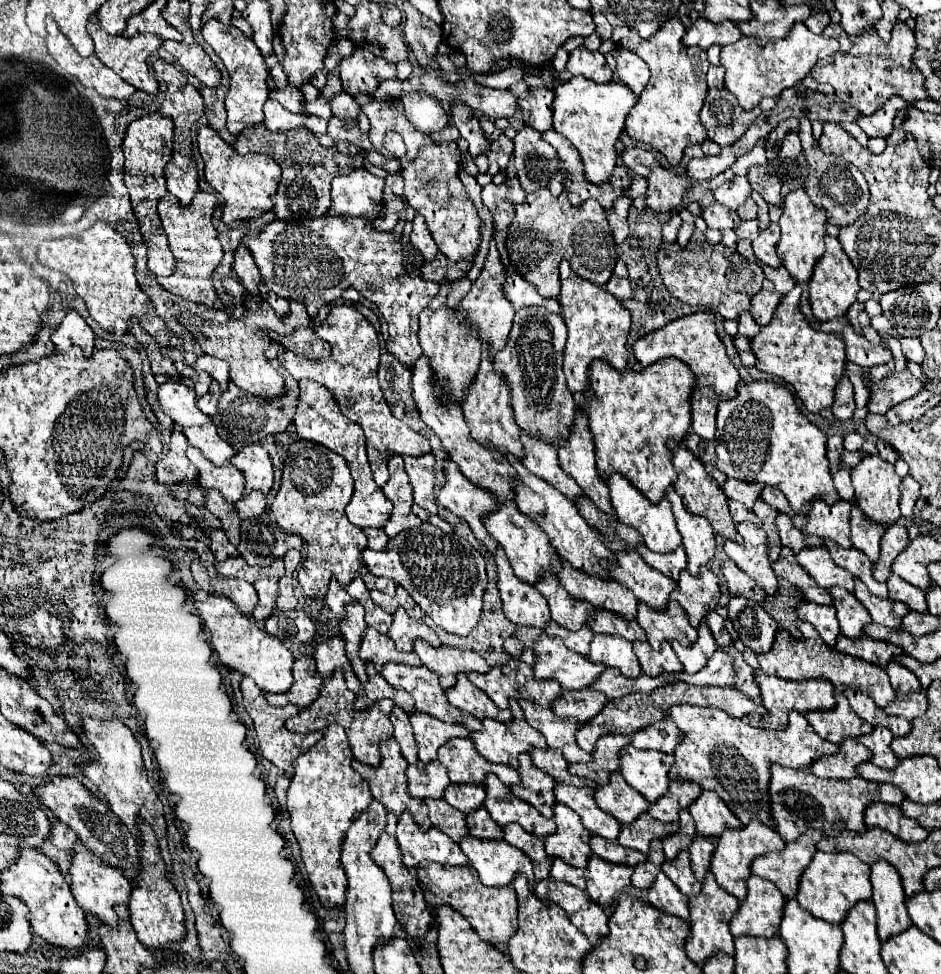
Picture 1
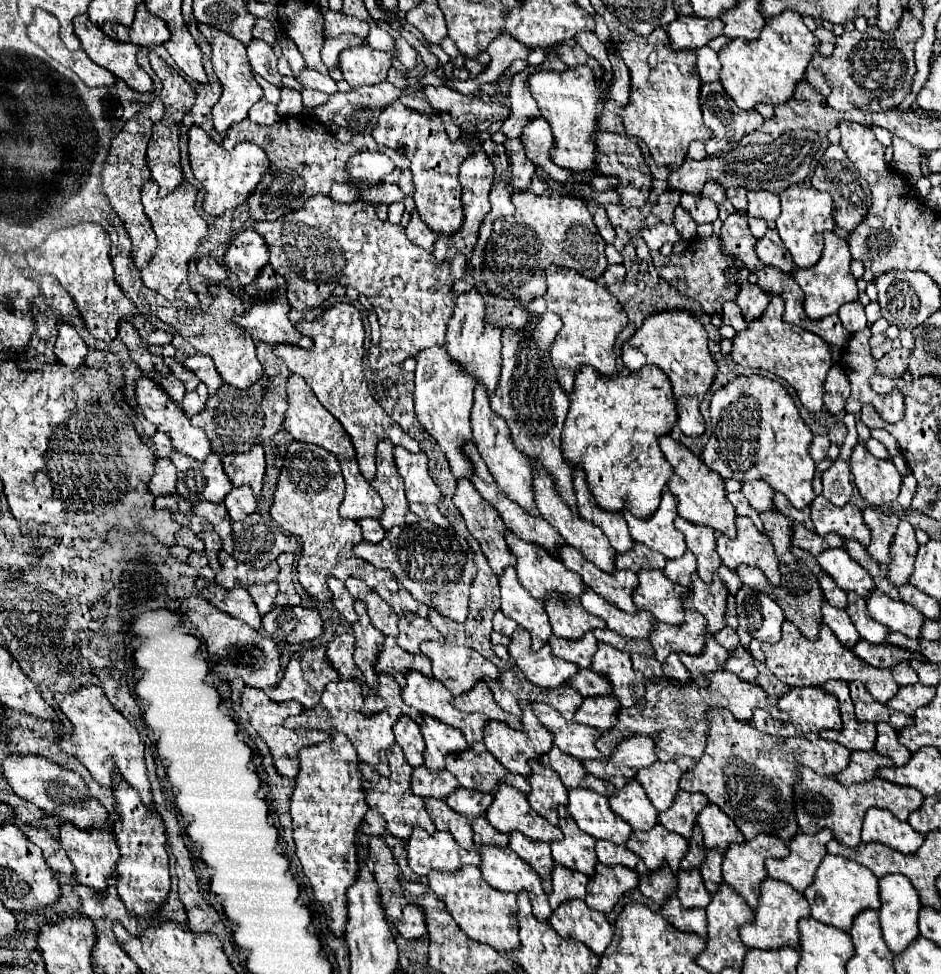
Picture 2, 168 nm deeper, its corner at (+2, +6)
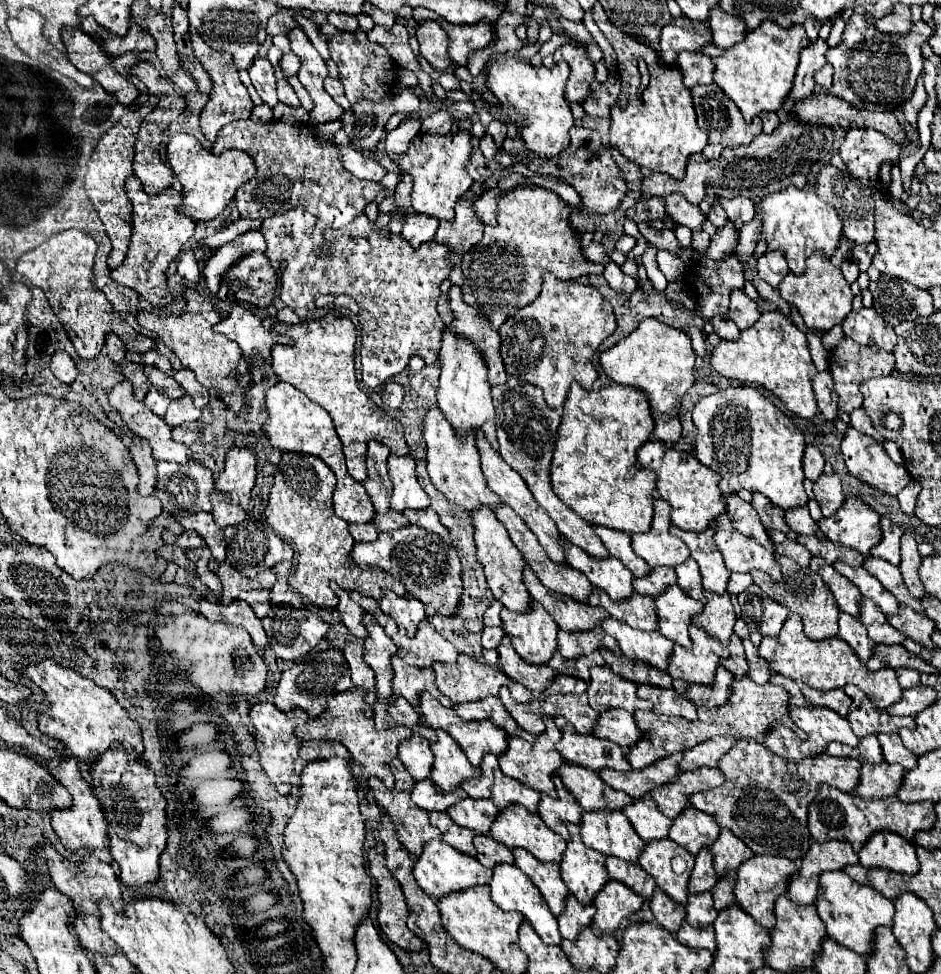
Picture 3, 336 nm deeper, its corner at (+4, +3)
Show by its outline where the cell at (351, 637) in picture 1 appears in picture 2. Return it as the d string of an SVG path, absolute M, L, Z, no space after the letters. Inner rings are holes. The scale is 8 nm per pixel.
M357 601L354 604L354 610L360 618L358 624L354 624L354 636L356 636L354 660L356 660L356 666L362 670L362 674L366 676L366 684L370 688L378 688L378 674L374 672L374 664L382 650L384 634L370 622L364 602Z

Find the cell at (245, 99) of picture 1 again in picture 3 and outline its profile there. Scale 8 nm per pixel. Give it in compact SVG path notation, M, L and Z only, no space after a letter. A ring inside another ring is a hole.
M194 31L190 33L190 39L192 39L192 47L194 47L194 53L196 53L198 61L202 63L202 67L212 77L212 93L210 93L210 101L206 103L206 107L202 111L200 127L204 131L204 137L214 143L224 125L228 125L232 121L238 121L238 119L248 119L248 113L254 109L254 103L248 95L244 83L238 77L236 65L232 65L232 57L228 57L228 53L216 53L214 49L208 49L208 45L204 45L204 41L200 43L200 39L194 39Z

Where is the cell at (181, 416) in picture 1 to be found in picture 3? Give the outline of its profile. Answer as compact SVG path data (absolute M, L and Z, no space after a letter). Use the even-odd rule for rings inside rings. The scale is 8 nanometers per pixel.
M122 381L110 391L110 405L118 409L126 425L136 435L150 441L154 459L174 463L186 463L192 459L192 451L188 449L188 445L172 441L172 427L162 421L162 417L156 417L142 401L136 401L130 381Z

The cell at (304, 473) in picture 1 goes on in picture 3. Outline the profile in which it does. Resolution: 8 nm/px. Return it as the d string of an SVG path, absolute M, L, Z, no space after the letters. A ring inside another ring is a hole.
M284 453L278 473L274 477L274 485L270 491L268 507L264 511L268 525L284 537L290 545L298 549L296 573L290 577L290 585L302 597L316 605L334 605L338 597L330 589L330 581L336 581L346 591L360 591L364 597L378 599L382 587L392 589L396 579L388 573L382 573L382 581L376 579L374 567L356 565L350 561L350 551L354 547L354 539L348 533L348 523L340 521L332 513L332 493L336 487L336 477L320 457L304 455L304 453Z

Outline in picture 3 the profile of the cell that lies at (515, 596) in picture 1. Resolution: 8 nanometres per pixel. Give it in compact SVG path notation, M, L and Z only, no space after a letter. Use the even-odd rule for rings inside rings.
M532 601L532 613L512 613L504 609L500 613L504 621L504 631L512 635L512 645L516 653L532 663L542 665L546 663L552 653L556 651L556 631L558 625Z

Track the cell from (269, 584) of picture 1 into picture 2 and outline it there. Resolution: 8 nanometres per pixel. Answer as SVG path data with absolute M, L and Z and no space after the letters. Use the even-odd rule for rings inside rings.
M270 582L270 584L262 584L262 586L250 586L248 594L252 596L254 604L258 606L260 614L266 614L272 610L274 606L274 598L278 594L278 584Z

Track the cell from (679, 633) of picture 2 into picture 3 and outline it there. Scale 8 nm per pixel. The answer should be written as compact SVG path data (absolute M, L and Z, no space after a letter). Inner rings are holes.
M690 625L688 631L692 637L692 647L674 647L672 659L668 659L668 673L670 677L682 679L686 683L712 685L720 657L728 657L728 649L722 647L720 641L708 637L708 633L704 633L700 627Z

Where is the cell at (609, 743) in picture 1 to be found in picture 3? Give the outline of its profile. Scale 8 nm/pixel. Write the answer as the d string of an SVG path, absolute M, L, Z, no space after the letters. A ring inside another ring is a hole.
M674 753L674 755L668 755L664 761L656 761L656 765L648 765L640 771L628 771L628 773L612 771L612 769L600 769L598 777L606 785L610 785L612 789L624 791L630 797L638 799L644 793L648 793L650 789L654 789L658 785L664 785L668 781L674 781L676 775L680 773L678 771L678 761L680 759L682 759L682 755Z

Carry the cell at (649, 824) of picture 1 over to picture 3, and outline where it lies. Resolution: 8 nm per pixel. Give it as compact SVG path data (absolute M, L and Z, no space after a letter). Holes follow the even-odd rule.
M672 839L650 841L640 853L638 865L648 871L656 885L666 891L674 901L686 903L688 877L694 867L694 855L688 849L676 845Z

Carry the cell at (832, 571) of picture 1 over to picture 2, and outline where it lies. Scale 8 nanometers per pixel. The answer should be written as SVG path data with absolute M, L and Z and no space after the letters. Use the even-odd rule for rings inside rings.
M844 548L824 550L818 556L818 562L820 562L822 570L826 574L830 574L834 578L834 582L846 592L852 590L858 596L868 600L868 594L876 588L872 576L854 558L850 558L850 554Z

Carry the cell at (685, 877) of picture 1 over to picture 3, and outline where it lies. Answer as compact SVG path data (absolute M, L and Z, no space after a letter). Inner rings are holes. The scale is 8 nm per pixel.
M696 893L688 895L686 903L686 921L692 927L708 927L716 919L718 911L714 909L710 893Z

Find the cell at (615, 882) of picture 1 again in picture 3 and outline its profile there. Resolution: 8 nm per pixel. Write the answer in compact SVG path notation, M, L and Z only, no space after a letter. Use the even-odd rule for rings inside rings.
M610 879L596 895L594 905L596 915L592 919L590 929L598 935L608 935L620 927L624 917L640 909L642 897L636 897L636 893L632 893L632 889L628 889L626 885L620 885L620 881Z

